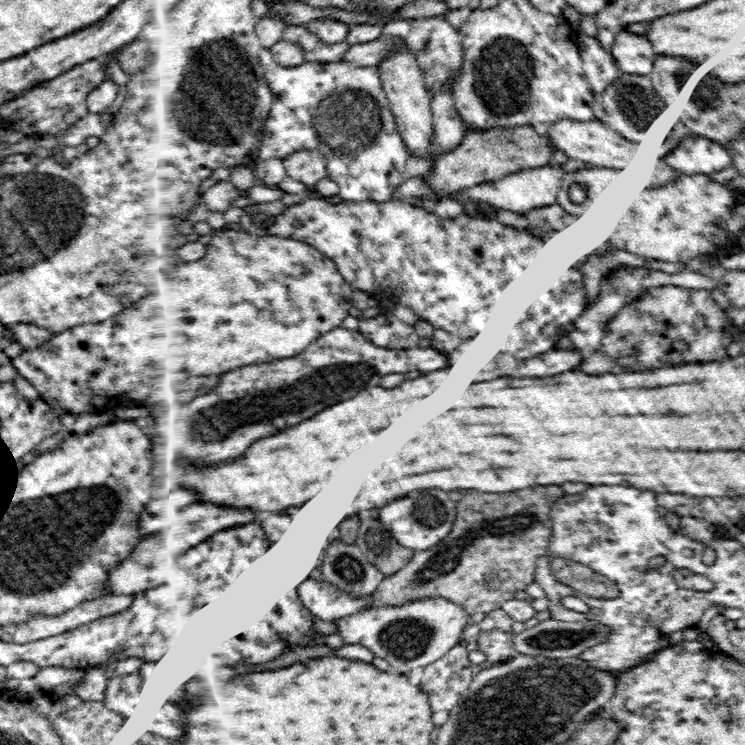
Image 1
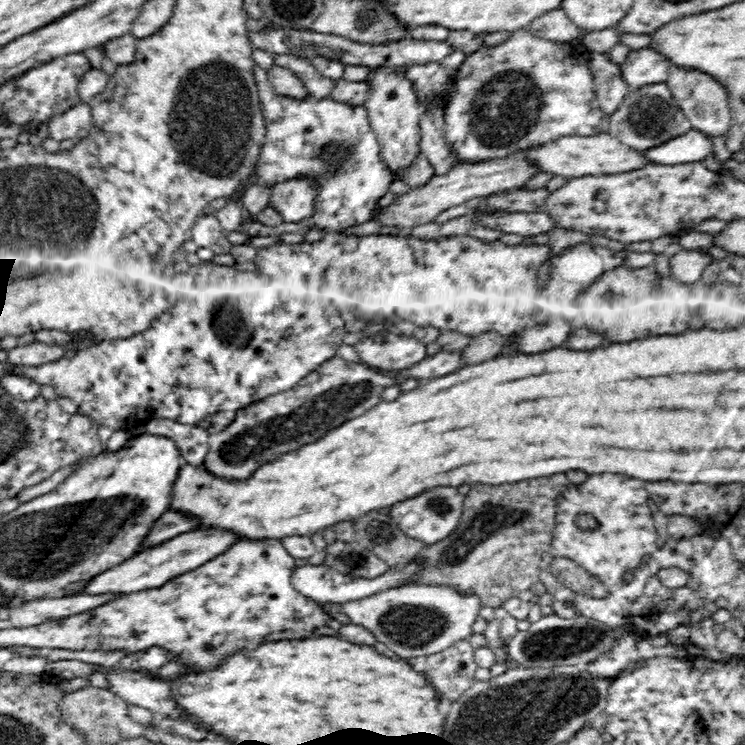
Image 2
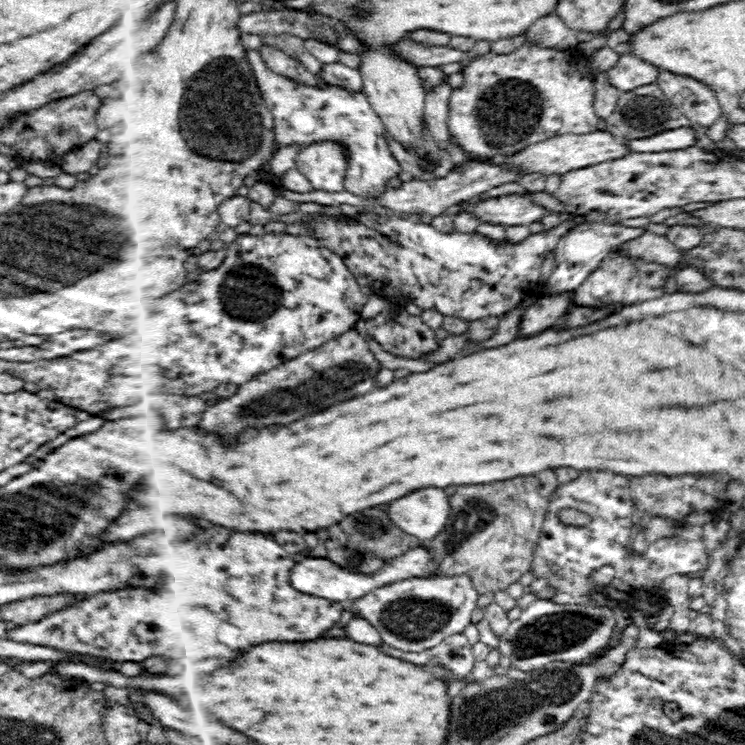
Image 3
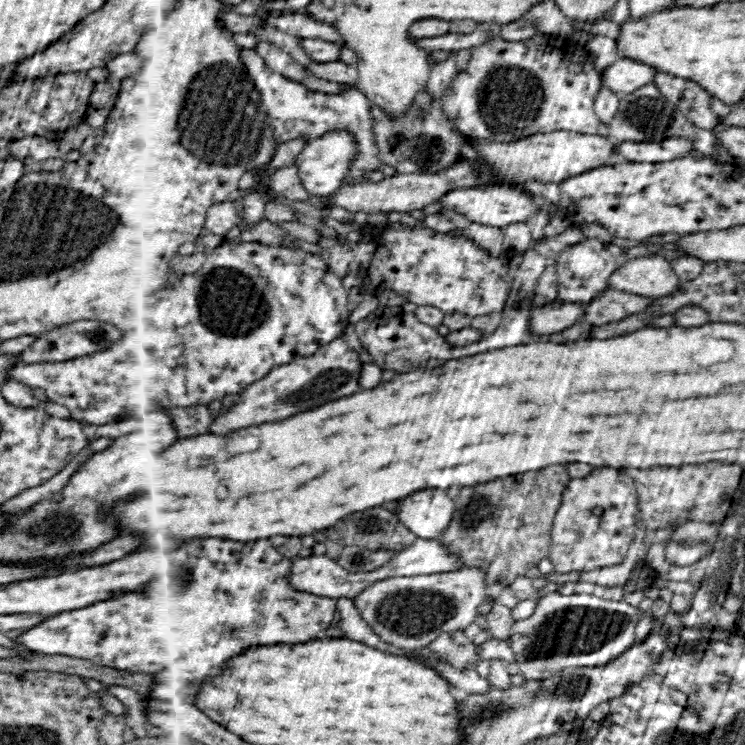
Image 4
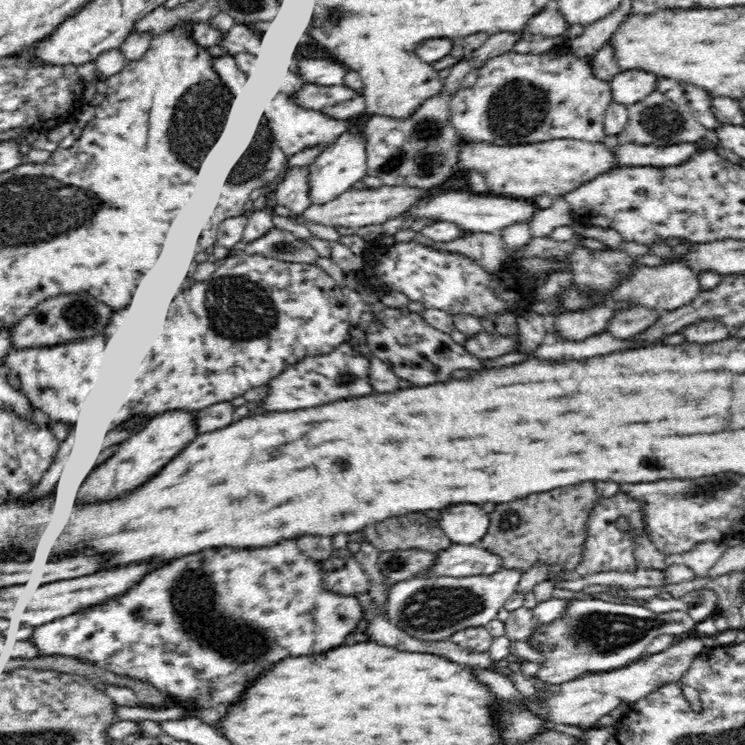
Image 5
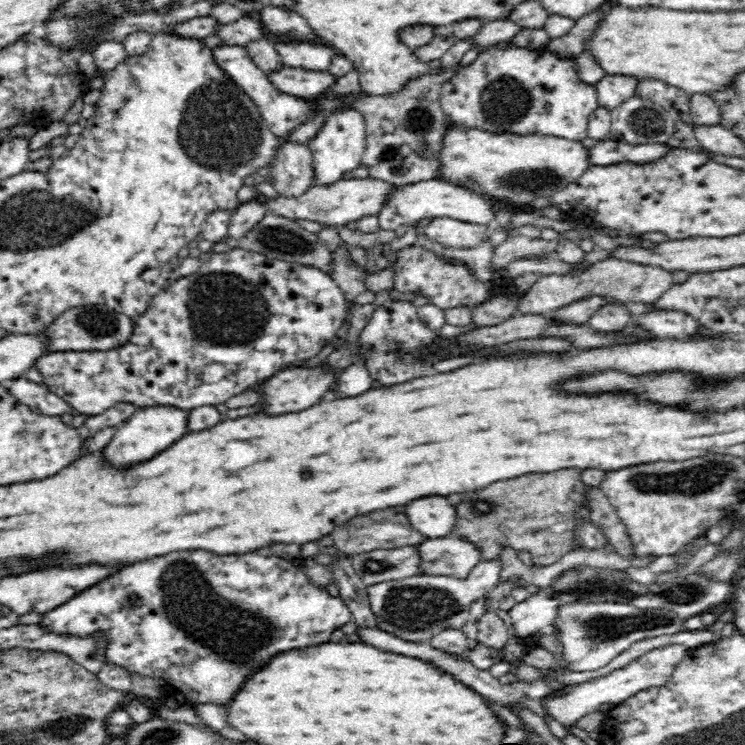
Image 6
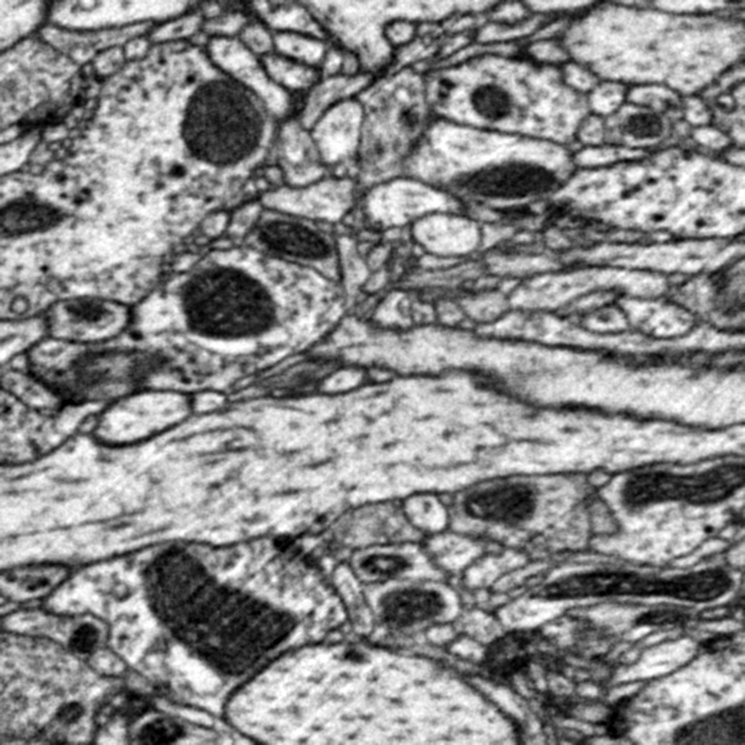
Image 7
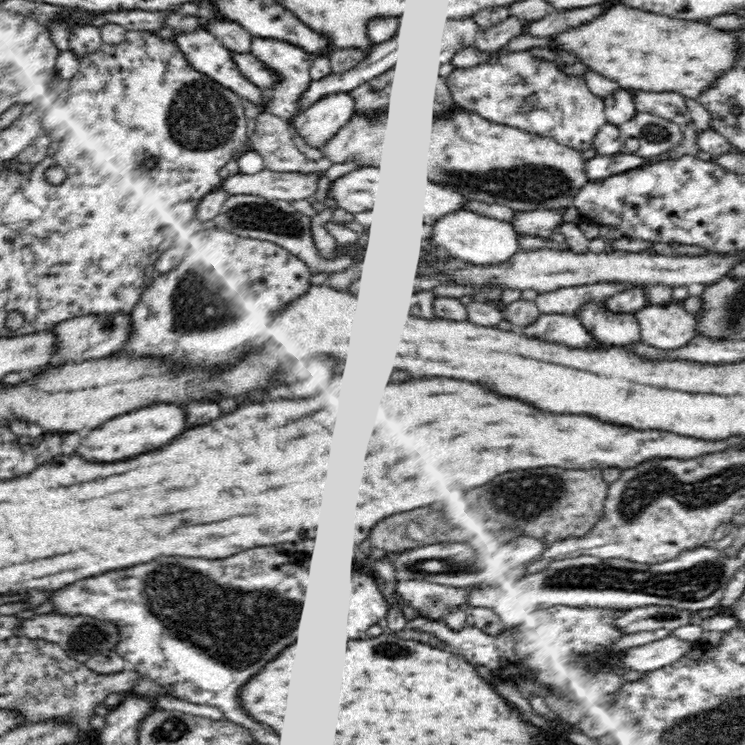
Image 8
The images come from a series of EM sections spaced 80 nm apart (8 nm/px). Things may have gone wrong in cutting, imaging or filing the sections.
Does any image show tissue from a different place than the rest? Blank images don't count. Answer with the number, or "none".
none

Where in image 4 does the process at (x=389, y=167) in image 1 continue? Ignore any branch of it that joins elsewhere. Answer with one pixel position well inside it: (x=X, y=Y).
(x=297, y=113)

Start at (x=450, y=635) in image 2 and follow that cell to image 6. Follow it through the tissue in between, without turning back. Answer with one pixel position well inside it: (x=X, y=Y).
(x=416, y=608)

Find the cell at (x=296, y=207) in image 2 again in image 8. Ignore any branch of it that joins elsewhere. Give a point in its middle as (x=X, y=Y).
(x=319, y=124)

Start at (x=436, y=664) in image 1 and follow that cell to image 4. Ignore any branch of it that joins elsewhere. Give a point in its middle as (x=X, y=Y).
(x=456, y=649)

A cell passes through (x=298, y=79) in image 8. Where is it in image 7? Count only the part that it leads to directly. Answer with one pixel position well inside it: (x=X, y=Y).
(x=303, y=49)

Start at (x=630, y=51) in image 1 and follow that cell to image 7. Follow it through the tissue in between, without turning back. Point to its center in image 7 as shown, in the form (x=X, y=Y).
(x=608, y=97)

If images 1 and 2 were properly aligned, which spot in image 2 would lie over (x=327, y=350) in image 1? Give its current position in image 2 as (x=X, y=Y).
(x=323, y=381)

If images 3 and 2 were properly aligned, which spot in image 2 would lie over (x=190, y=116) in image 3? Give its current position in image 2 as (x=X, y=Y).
(x=178, y=118)

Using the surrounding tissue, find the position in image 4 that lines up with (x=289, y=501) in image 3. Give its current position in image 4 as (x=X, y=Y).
(x=287, y=503)

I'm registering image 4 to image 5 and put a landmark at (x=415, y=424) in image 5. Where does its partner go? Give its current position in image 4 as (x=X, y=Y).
(x=383, y=415)

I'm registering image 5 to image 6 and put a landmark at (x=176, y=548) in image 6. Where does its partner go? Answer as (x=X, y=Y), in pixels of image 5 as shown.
(x=185, y=553)

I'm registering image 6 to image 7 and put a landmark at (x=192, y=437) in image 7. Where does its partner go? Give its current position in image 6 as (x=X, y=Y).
(x=193, y=451)

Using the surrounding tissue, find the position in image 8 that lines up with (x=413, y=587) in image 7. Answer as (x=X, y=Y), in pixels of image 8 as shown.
(x=439, y=586)

